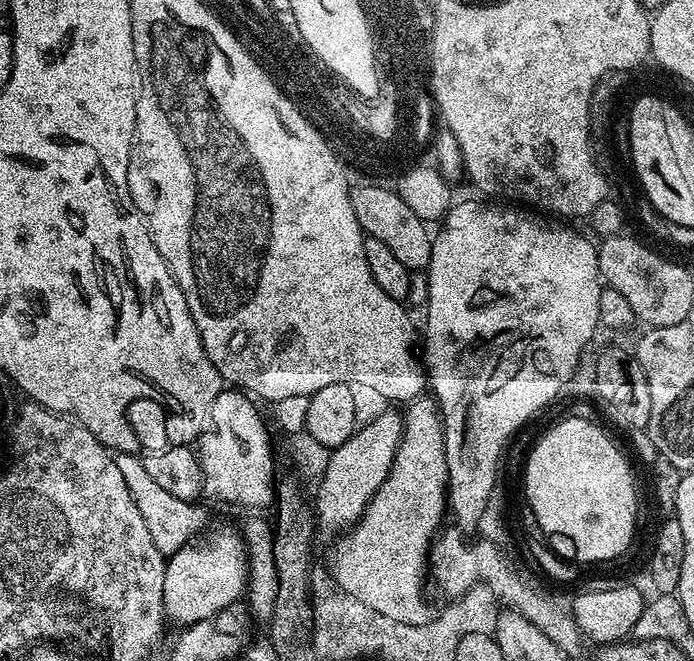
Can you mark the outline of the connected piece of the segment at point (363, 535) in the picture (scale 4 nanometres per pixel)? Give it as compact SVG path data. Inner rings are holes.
M435 395L420 396L407 408L403 415L404 439L396 451L390 474L368 509L337 546L334 561L339 565L340 583L348 591L396 620L416 624L428 616L416 593L420 588L421 565L430 561L430 545L445 523L444 516L446 520L448 467L444 425Z

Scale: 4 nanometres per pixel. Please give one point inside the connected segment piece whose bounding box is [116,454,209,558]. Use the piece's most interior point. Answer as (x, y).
(173, 524)

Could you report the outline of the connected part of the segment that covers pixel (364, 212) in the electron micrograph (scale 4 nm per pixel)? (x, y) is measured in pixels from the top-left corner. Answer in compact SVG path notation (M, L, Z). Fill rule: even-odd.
M364 184L352 192L352 205L358 218L358 226L365 236L373 236L378 238L378 242L383 242L409 272L423 273L427 269L432 257L433 233L428 233L429 225L410 210L410 206L395 190L391 187L383 188L380 184Z

